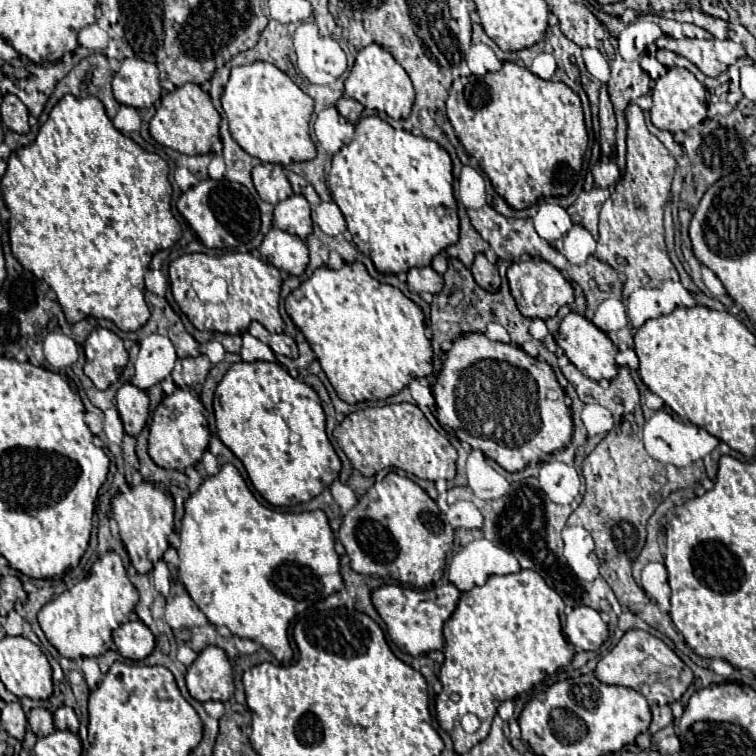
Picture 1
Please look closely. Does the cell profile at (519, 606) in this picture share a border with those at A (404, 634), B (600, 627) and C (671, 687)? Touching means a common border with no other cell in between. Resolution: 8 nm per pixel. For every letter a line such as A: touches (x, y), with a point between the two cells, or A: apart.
A: touches (447, 620)
B: touches (565, 633)
C: apart

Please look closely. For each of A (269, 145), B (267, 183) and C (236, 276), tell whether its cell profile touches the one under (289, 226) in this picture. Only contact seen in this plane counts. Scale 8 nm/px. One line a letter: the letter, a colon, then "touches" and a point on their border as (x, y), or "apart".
A: apart
B: touches (285, 199)
C: apart

